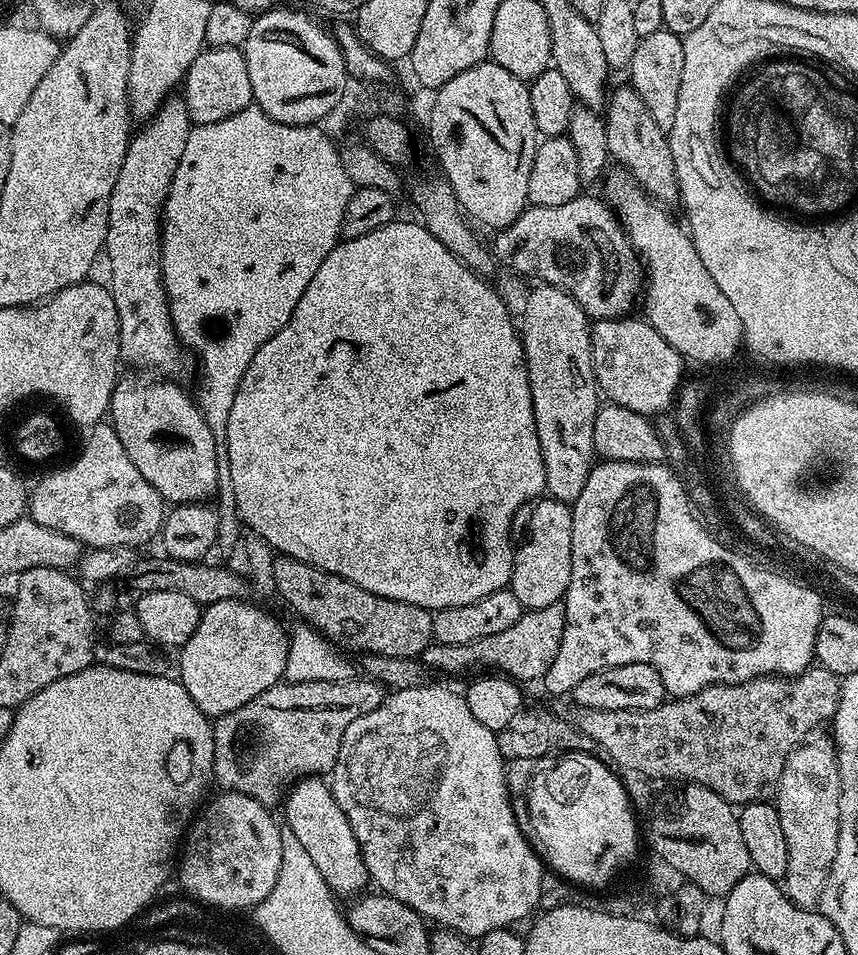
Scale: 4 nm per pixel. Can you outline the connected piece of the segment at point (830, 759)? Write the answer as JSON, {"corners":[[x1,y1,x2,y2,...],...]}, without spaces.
{"corners":[[816,739,805,740,788,755,774,797,782,834,786,838,786,874,782,878,782,887,789,900,805,910,819,905,834,854,838,852,840,829,840,786,835,746,831,739]]}

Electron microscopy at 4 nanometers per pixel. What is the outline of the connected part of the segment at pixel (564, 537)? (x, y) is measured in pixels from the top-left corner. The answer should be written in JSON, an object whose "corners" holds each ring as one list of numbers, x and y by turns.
{"corners":[[551,498,537,499,531,508,532,513,528,516,528,533,521,544,519,541,512,558,510,581,514,598,518,598,525,610,561,603,570,586,572,509,561,500]]}

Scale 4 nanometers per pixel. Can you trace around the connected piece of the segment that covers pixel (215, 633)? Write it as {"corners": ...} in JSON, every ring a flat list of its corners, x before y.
{"corners":[[243,599,207,605,194,634,179,649,180,685,209,718,219,718,238,710,238,706,246,706,246,702,284,680,289,633,274,617,248,603]]}

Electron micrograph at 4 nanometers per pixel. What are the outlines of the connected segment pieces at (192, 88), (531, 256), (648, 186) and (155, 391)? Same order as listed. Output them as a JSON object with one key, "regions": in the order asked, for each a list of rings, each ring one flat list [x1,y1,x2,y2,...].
{"regions":[[[209,48,190,62,190,70,184,75,182,81,182,99,186,102,186,110,193,125,213,124,222,122,222,118,230,118,238,114,238,110,246,110,253,103,250,90,250,74,246,74,246,58,240,48]],[[587,194,575,196,570,202,562,202,562,206,529,206,524,209,524,212,517,218,508,228,501,228,495,233,496,244,494,243,494,255,501,265,509,264,516,272,521,272,522,275,528,276,533,272,537,277,537,281,549,284,555,288,561,288,566,294,570,294,570,298,574,298,574,302,578,302,578,306,582,306,584,313,593,321,597,320,614,320,624,318,629,315,628,312,632,307,637,307,638,297,642,292,642,261,637,256,632,243,628,241,628,236,624,233,624,227,620,225,620,221,615,212,604,203,603,199]],[[630,86,613,87,606,100,606,111,603,113,606,126,606,146,608,155,616,160,621,169,629,172,638,182,638,186,647,196,651,196,658,204,675,205,680,199,680,187,674,170,674,154,670,154,670,146,665,129,654,122,650,110,646,110,646,102]],[[121,375,116,381,116,389,112,391,112,406,110,423,118,434,122,446,126,446,126,454,130,454,130,462,138,466,138,474,158,490,158,494,169,505,198,504,209,499,208,495,216,488,216,483,222,480,222,460,216,457,218,441,206,426,204,413,200,411,199,403,192,400,175,384,172,378,152,378,143,380,143,375]]]}

